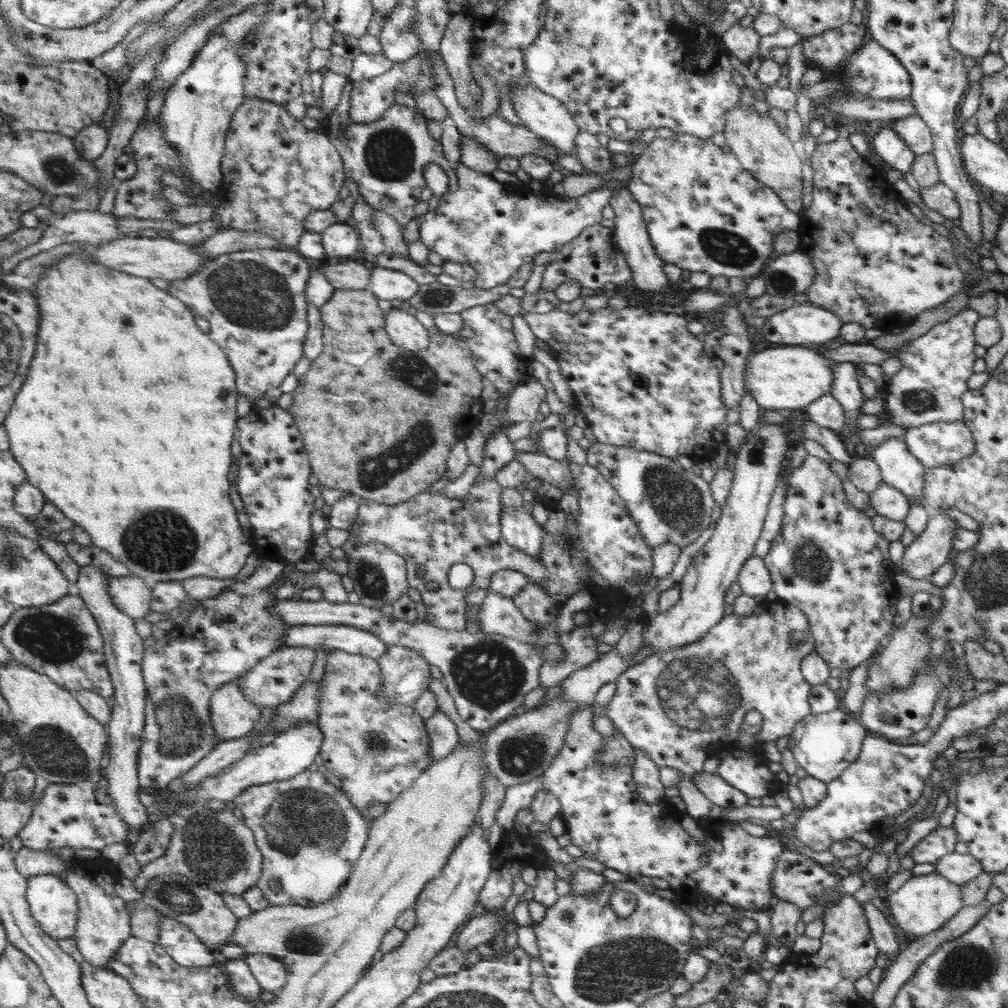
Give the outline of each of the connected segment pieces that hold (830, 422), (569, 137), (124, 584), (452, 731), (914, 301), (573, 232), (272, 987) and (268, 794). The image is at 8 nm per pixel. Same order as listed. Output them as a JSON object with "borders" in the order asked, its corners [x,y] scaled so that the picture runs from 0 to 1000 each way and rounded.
{"borders":[[[[824,391],[807,397],[805,403],[797,405],[797,411],[805,415],[813,425],[820,425],[828,431],[834,429],[834,425],[838,423],[838,409]]],[[[515,85],[509,91],[509,103],[513,103],[513,113],[517,115],[517,119],[521,119],[523,129],[535,133],[541,141],[545,141],[551,149],[555,149],[557,153],[568,153],[572,149],[572,135],[576,131],[576,125],[572,123],[572,119],[568,117],[566,111],[561,109],[561,103],[557,103],[555,97],[549,97],[541,91],[535,91],[531,85]]],[[[110,571],[110,587],[116,603],[120,603],[124,609],[128,609],[134,615],[146,613],[146,609],[152,607],[152,591],[154,583],[148,583],[144,573],[140,571],[122,571],[112,573]]],[[[436,702],[436,706],[424,714],[424,722],[430,732],[432,754],[449,748],[453,744],[453,740],[457,740],[457,736],[459,736],[453,716],[449,716],[449,710],[443,708],[439,702]]],[[[830,125],[830,139],[828,141],[818,141],[818,143],[811,143],[811,147],[807,149],[805,155],[801,155],[803,159],[803,165],[807,169],[807,183],[805,183],[805,204],[797,210],[795,214],[795,224],[791,228],[793,232],[793,242],[795,242],[795,250],[799,250],[801,254],[805,254],[805,260],[807,260],[807,266],[811,268],[811,274],[809,274],[809,280],[805,282],[805,286],[801,286],[801,296],[799,300],[805,302],[805,304],[811,304],[811,306],[816,306],[816,308],[822,308],[826,312],[830,312],[830,315],[834,315],[834,321],[852,321],[854,325],[860,327],[872,327],[872,331],[884,331],[888,325],[892,327],[898,327],[902,325],[910,312],[914,310],[920,310],[936,300],[939,300],[941,296],[945,296],[947,292],[953,292],[953,288],[957,286],[957,272],[953,270],[953,266],[949,264],[949,252],[947,248],[943,248],[943,240],[938,238],[936,234],[932,234],[930,230],[926,230],[924,224],[918,224],[912,220],[912,216],[908,216],[900,202],[892,196],[892,192],[886,188],[886,185],[880,181],[878,177],[878,169],[872,167],[872,165],[864,165],[856,155],[852,155],[846,145],[842,143],[842,131],[838,129],[838,125]]],[[[463,163],[451,169],[455,175],[453,190],[439,192],[432,208],[424,208],[424,212],[414,214],[410,220],[416,220],[422,244],[438,254],[439,260],[469,264],[475,270],[471,284],[483,288],[501,284],[517,264],[529,262],[531,252],[547,250],[553,254],[559,242],[564,242],[580,226],[594,222],[598,218],[596,208],[610,190],[608,187],[596,185],[584,192],[557,198],[547,188],[539,190],[539,194],[531,192],[527,183],[497,183]]],[[[247,946],[245,954],[265,984],[273,986],[287,976],[287,960],[269,946]]],[[[307,764],[281,776],[247,780],[247,784],[233,792],[233,800],[241,806],[247,821],[253,823],[255,837],[263,847],[261,871],[255,879],[271,899],[314,899],[336,889],[358,853],[370,821],[370,812],[362,810],[340,782],[332,782],[320,768]]]]}

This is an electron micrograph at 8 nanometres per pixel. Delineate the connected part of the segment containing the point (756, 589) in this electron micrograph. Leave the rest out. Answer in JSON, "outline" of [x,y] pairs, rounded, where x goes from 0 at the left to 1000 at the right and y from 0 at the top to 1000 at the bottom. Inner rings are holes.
{"outline":[[[745,552],[737,558],[731,575],[733,575],[735,587],[745,593],[751,593],[751,595],[759,595],[759,591],[767,585],[765,571],[763,571],[757,556],[751,552]]]}

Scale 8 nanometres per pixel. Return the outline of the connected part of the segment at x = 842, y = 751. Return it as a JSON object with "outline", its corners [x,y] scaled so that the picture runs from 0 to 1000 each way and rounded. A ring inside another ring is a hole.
{"outline":[[[828,702],[818,708],[803,708],[791,716],[787,726],[781,730],[781,742],[787,746],[787,752],[801,766],[801,770],[824,776],[852,750],[856,732],[860,728],[862,724],[850,714],[850,710]]]}

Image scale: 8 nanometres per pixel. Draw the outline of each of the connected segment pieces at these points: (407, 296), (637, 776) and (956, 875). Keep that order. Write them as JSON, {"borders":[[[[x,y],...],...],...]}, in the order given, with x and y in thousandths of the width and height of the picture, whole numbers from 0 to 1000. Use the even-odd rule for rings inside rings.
{"borders":[[[[370,266],[370,276],[368,276],[368,290],[376,294],[376,298],[398,298],[406,300],[410,298],[420,284],[416,284],[408,274],[394,270],[394,268],[384,268],[384,266]]],[[[630,746],[630,758],[628,758],[628,776],[630,784],[636,790],[634,794],[642,800],[654,798],[660,792],[660,780],[654,774],[654,762],[638,748]]],[[[943,845],[943,847],[930,853],[928,865],[945,877],[957,879],[961,873],[965,873],[967,869],[971,869],[975,865],[975,859],[969,851],[965,851],[961,847]]]]}

